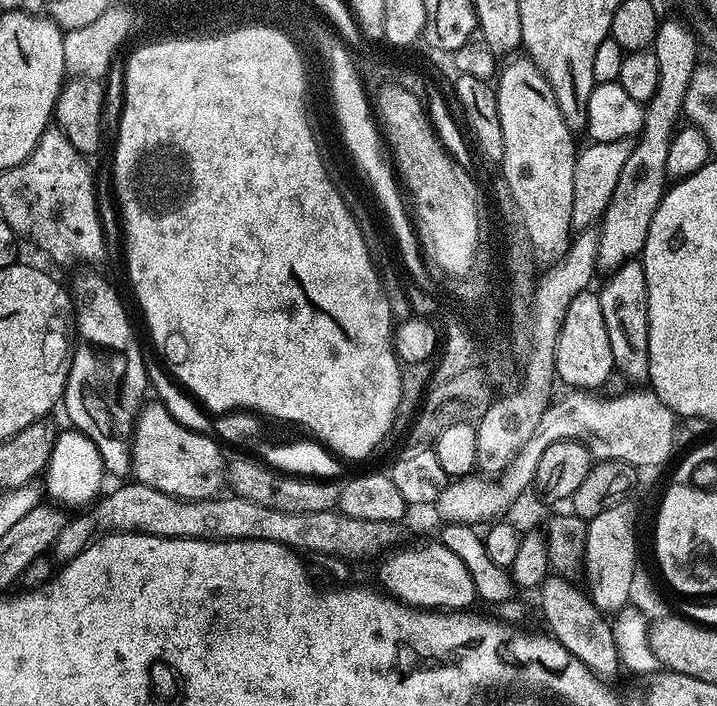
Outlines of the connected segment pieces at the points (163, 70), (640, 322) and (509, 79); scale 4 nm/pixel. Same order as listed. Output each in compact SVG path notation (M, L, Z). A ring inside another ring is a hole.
M250 28L250 29L248 29L248 30L247 30L247 31L242 31L242 32L238 32L238 33L237 33L237 35L236 35L236 36L225 36L225 37L224 37L224 38L223 38L223 39L221 39L221 40L216 40L216 41L214 41L214 40L204 40L204 41L196 41L196 43L174 43L174 44L164 44L164 45L161 45L161 46L160 46L160 47L151 47L151 46L150 46L150 45L148 45L148 43L146 43L146 42L144 42L144 43L141 43L141 44L140 44L140 46L141 46L141 48L140 48L140 49L138 49L138 50L137 50L137 52L136 52L136 53L134 53L134 54L133 54L133 56L132 56L132 57L130 57L130 58L129 58L129 60L128 60L128 69L127 69L127 68L126 68L126 67L125 67L125 68L124 68L124 69L123 69L123 72L122 72L122 75L123 75L123 77L124 77L124 110L123 110L123 112L121 112L121 113L120 113L120 122L119 122L119 125L118 125L118 131L117 131L117 132L116 132L116 133L115 133L115 135L116 135L116 134L117 134L117 136L116 136L116 161L114 161L114 162L113 162L113 164L112 164L112 180L113 180L113 182L114 182L114 183L116 183L116 197L114 197L114 200L115 200L115 203L116 203L116 204L117 204L117 205L118 205L118 216L119 216L119 219L120 219L120 220L121 220L121 221L122 221L122 228L123 228L123 224L124 224L124 256L125 256L125 258L126 258L126 259L128 259L128 280L129 280L129 282L130 282L130 283L132 283L132 288L133 288L133 290L134 290L134 291L136 291L136 300L137 300L137 302L138 302L138 303L140 303L140 308L141 308L141 310L142 310L142 311L144 311L144 320L145 320L145 322L146 322L146 323L148 323L148 332L149 332L149 334L150 334L150 335L152 335L152 344L153 344L153 346L154 346L154 347L156 347L156 348L157 348L157 350L158 350L158 351L160 351L160 356L161 356L161 357L160 357L160 356L159 356L159 359L160 359L160 360L161 360L161 361L162 361L162 364L163 364L163 367L164 367L164 368L165 368L165 369L167 369L167 371L168 371L168 372L169 372L169 373L171 373L171 375L172 375L172 376L173 376L173 377L174 377L174 380L175 380L175 382L176 382L176 384L178 384L178 385L180 385L180 386L183 386L183 387L184 387L184 388L185 388L185 389L187 389L187 391L188 391L188 392L189 392L189 393L191 393L191 395L192 395L192 396L193 396L193 397L195 397L195 399L196 399L196 400L197 400L197 401L199 401L199 403L200 403L200 404L201 404L201 405L203 405L203 407L204 407L204 408L205 408L205 409L207 409L207 411L208 411L208 412L209 412L209 413L212 413L212 414L221 414L221 413L228 413L228 412L235 412L235 411L237 411L237 410L247 410L247 411L249 411L249 412L251 412L251 413L255 413L255 414L259 414L259 415L260 415L260 416L261 416L261 417L264 417L264 418L266 418L266 416L273 416L273 418L274 418L274 419L276 419L276 420L289 420L289 422L290 422L290 423L292 423L292 424L301 424L301 426L302 426L302 427L304 427L304 428L309 428L309 430L310 430L310 431L312 431L312 432L313 432L313 433L311 433L311 435L312 435L312 436L313 436L313 437L315 437L315 439L316 439L316 440L317 440L317 441L319 441L319 442L320 442L320 443L321 443L321 444L323 444L323 445L324 445L324 447L326 447L326 448L327 448L327 449L329 449L329 450L331 450L331 451L332 451L332 452L333 452L333 453L335 453L335 455L336 455L336 456L338 456L338 457L340 457L340 458L343 458L343 459L344 459L344 460L345 460L345 461L348 461L348 460L364 460L364 459L366 459L366 458L367 458L367 456L368 456L368 455L370 455L370 454L371 454L371 452L372 452L372 451L374 451L374 450L375 450L375 448L377 448L377 449L379 449L379 448L380 448L380 447L381 447L381 445L383 445L383 442L384 442L384 437L385 437L385 436L387 436L387 435L388 435L388 431L389 431L389 430L390 430L390 426L391 426L391 425L392 425L392 423L393 423L393 422L394 422L394 414L395 414L395 413L396 413L396 411L397 411L397 410L398 410L398 398L399 398L399 397L400 397L400 369L401 369L401 367L402 367L402 364L401 364L401 361L399 361L399 362L398 362L398 361L396 361L396 352L395 352L395 350L396 350L396 351L397 351L397 349L396 349L396 348L395 348L395 347L394 347L394 325L393 325L393 326L392 326L392 321L394 321L394 315L393 315L393 313L392 313L392 302L390 302L390 301L388 301L388 300L387 300L387 298L386 298L386 294L383 294L383 295L380 295L380 292L379 292L379 289L378 289L378 288L377 288L377 279L378 279L378 277L379 277L379 274L378 274L378 272L377 272L377 265L376 265L376 264L375 264L375 263L374 263L374 257L373 257L373 256L372 256L372 255L371 255L371 253L370 253L370 252L369 252L369 251L368 251L368 240L367 240L367 239L366 239L366 235L365 235L365 236L364 236L364 232L363 232L363 230L362 230L362 229L360 229L360 224L359 224L359 222L358 222L358 221L356 221L356 220L355 220L355 218L354 218L354 217L352 217L352 212L351 212L351 210L350 210L350 209L348 209L348 204L347 204L347 202L346 202L346 201L344 201L344 196L343 196L343 194L342 194L342 193L340 193L340 192L339 192L339 190L338 190L338 189L336 189L336 184L335 184L335 182L334 182L334 181L332 181L332 176L331 176L331 174L330 174L330 173L328 173L328 168L327 168L327 166L326 166L326 165L324 165L324 160L323 160L323 158L322 158L322 157L320 157L320 148L319 148L319 146L318 146L318 145L316 145L316 135L317 135L317 133L316 133L316 132L315 132L315 131L314 131L314 129L312 129L312 128L311 128L311 127L310 127L310 126L304 126L304 125L303 125L303 100L301 100L301 92L303 92L303 85L302 85L302 82L301 82L301 80L300 80L300 65L298 65L298 62L297 62L297 61L296 61L296 52L292 52L292 44L288 44L288 40L284 40L284 36L276 36L276 32L265 32L265 33L263 33L263 32L262 32L262 31L258 31L258 30L255 30L255 28Z
M639 259L628 260L607 273L608 281L598 288L602 302L602 319L606 321L606 335L610 338L610 354L614 354L615 371L623 373L629 381L648 379L650 358L650 326L648 325L648 295L646 274Z
M520 54L517 60L512 60L508 65L499 69L498 75L494 80L496 90L496 101L498 102L498 118L502 122L502 142L504 143L504 162L502 171L504 171L504 180L508 183L508 192L512 195L512 200L516 203L518 211L524 215L524 232L528 242L535 243L535 249L539 259L544 262L555 262L562 259L566 254L570 243L570 237L573 235L573 227L570 222L570 210L574 200L574 162L576 161L576 153L578 144L575 144L574 134L566 126L566 118L562 118L562 110L558 110L558 98L554 98L554 90L550 90L550 82L546 82L546 78L540 73L540 68L527 55Z

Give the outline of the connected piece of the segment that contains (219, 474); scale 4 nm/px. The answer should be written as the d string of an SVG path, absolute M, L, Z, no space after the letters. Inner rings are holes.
M148 402L141 407L132 434L132 472L139 483L154 486L154 490L162 490L179 500L211 500L221 495L220 487L226 484L226 456L219 447L211 435L195 432L176 421L163 404Z

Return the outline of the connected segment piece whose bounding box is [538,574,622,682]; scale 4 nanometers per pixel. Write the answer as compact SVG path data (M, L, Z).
M560 574L549 575L548 579L540 585L540 608L544 611L544 620L548 623L547 631L578 658L589 670L603 682L611 682L619 672L622 672L620 655L616 650L612 624L601 614L583 591L580 592L572 584L567 584L565 577Z

